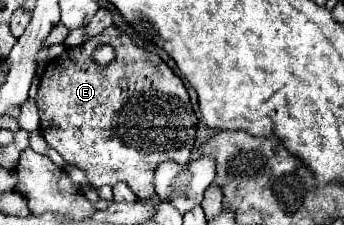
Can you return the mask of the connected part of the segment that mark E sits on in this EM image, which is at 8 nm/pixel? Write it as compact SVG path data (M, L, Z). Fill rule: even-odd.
M107 27L87 43L79 47L69 47L59 59L49 61L41 75L37 107L45 141L65 159L67 165L81 169L87 175L87 183L91 187L103 187L113 185L115 181L125 181L138 199L151 199L155 193L155 169L161 161L191 161L197 115L193 113L183 81L161 61L157 53L139 49L131 43L129 35L121 33L117 27ZM101 45L111 45L115 49L113 63L95 63L93 55Z

